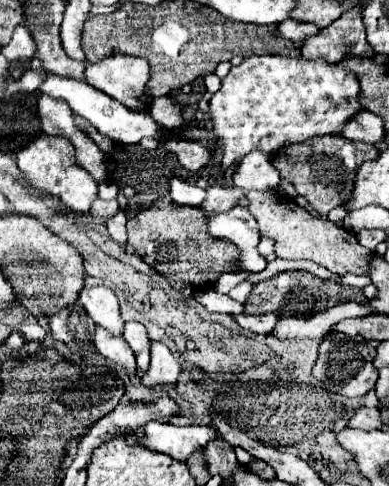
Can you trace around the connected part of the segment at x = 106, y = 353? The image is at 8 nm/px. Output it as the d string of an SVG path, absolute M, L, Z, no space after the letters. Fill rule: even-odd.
M96 326L94 344L96 344L96 350L104 358L122 364L124 368L128 368L134 374L134 370L136 370L136 358L130 352L130 346L126 344L126 340L124 340L122 334L114 336L114 334L108 334L108 330L104 330L102 326Z

